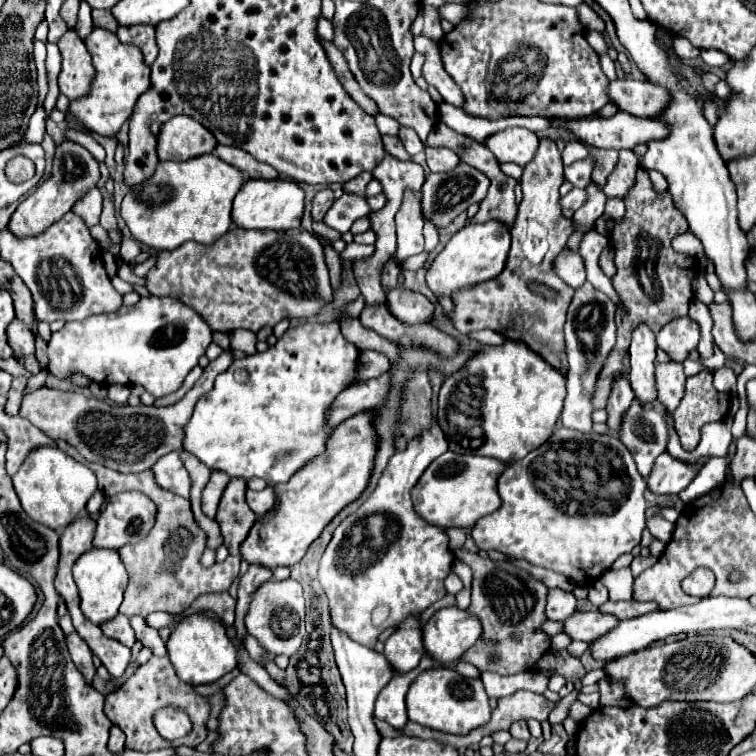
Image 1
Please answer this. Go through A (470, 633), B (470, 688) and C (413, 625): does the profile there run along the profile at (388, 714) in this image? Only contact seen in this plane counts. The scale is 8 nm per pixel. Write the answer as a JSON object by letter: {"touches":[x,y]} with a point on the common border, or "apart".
{"A":{"touches":[431,658]},"B":{"touches":[409,687]},"C":{"touches":[412,670]}}

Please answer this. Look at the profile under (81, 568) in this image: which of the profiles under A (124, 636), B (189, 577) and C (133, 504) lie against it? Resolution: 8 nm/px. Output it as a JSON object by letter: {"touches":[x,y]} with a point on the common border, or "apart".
{"A":{"touches":[109,620]},"B":{"touches":[128,578]},"C":{"touches":[106,547]}}

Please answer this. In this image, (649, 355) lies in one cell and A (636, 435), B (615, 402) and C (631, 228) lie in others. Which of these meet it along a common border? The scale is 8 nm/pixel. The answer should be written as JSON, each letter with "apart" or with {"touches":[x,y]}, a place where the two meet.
{"A":{"touches":[641,403]},"B":{"touches":[631,386]},"C":{"touches":[647,326]}}

